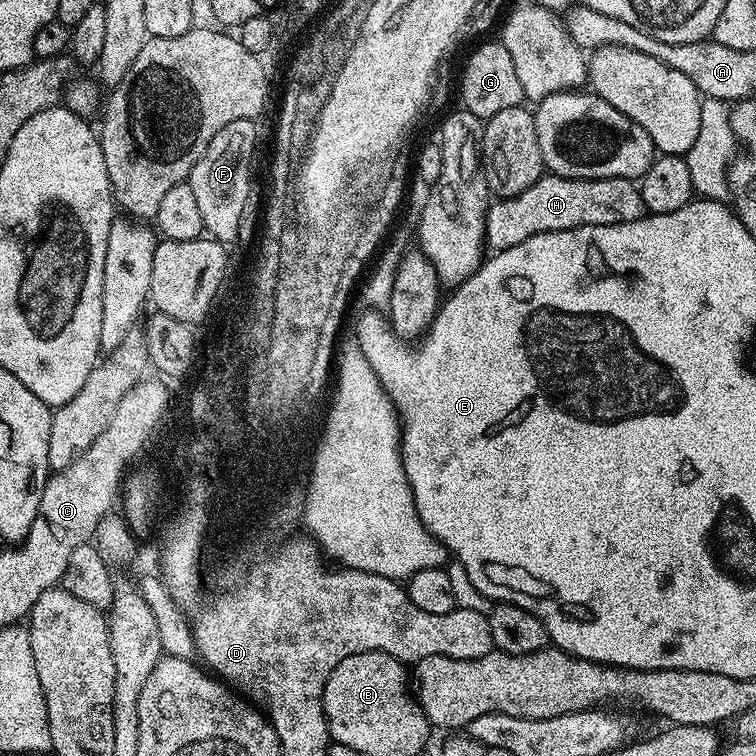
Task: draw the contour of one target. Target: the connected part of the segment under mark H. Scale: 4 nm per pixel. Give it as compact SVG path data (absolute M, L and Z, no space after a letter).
M545 174L522 194L489 203L484 239L493 253L510 250L534 234L554 230L574 230L578 226L610 226L641 220L646 214L637 181L626 178L594 178L575 180Z

